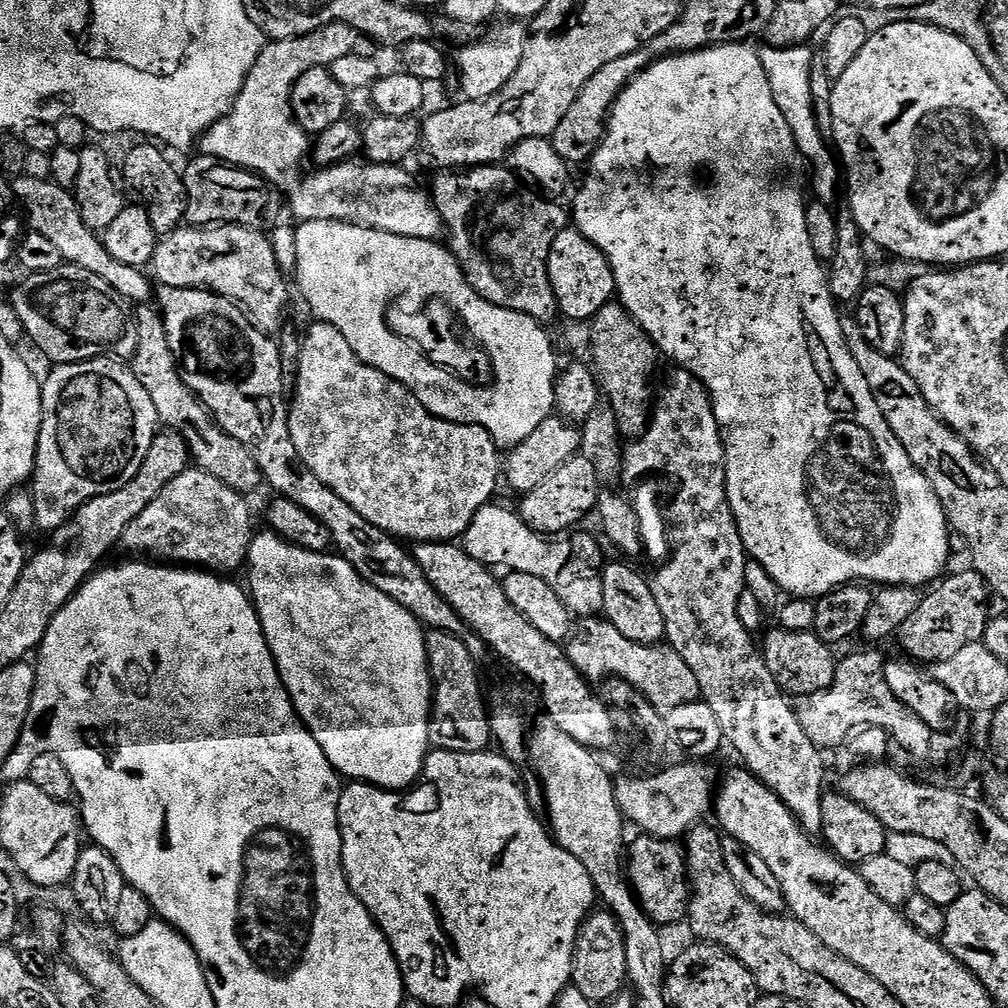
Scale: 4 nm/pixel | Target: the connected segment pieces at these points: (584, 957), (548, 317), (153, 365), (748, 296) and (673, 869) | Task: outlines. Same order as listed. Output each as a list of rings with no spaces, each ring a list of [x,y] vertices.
[[[596,910],[585,920],[576,939],[576,953],[572,963],[572,984],[593,1005],[600,1006],[621,995],[623,986],[628,980],[626,966],[626,946],[620,924],[615,916],[607,910]]]
[[[494,164],[460,171],[448,170],[433,182],[430,195],[444,217],[447,235],[452,235],[450,251],[460,263],[468,285],[494,306],[521,312],[548,326],[552,319],[557,319],[560,310],[548,277],[550,248],[554,246],[554,238],[558,238],[560,231],[569,227],[570,212],[562,205],[555,204],[555,199],[531,187],[523,188],[520,185],[521,177],[515,171],[507,170]]]
[[[147,303],[139,305],[135,311],[138,346],[132,355],[130,367],[138,382],[142,382],[146,394],[150,394],[150,402],[154,402],[154,410],[161,425],[184,439],[191,463],[201,472],[218,478],[218,482],[226,482],[226,486],[238,493],[249,494],[248,492],[254,491],[262,484],[258,464],[254,462],[246,446],[224,432],[212,413],[208,412],[204,404],[183,384],[176,359],[170,350],[170,342],[166,342],[166,326],[160,317],[159,307]]]
[[[748,42],[720,44],[716,48],[701,48],[699,52],[682,52],[675,56],[666,56],[663,60],[655,60],[654,63],[648,65],[643,72],[637,74],[622,89],[615,104],[612,105],[604,136],[586,165],[588,173],[584,176],[584,189],[581,190],[580,197],[576,200],[576,212],[574,208],[574,227],[590,242],[594,242],[594,246],[598,246],[598,250],[602,250],[602,254],[606,254],[606,258],[614,270],[616,296],[619,303],[623,304],[624,309],[640,323],[642,330],[646,330],[648,337],[656,344],[657,353],[663,359],[665,356],[666,359],[673,360],[673,365],[682,367],[690,374],[697,376],[706,386],[706,390],[712,399],[714,414],[718,418],[720,436],[724,440],[728,505],[738,522],[738,530],[742,534],[744,550],[751,559],[757,560],[762,566],[766,566],[766,574],[770,574],[770,578],[774,578],[774,582],[780,588],[781,593],[792,598],[819,598],[830,594],[836,588],[841,588],[843,584],[853,582],[867,582],[872,586],[904,584],[907,588],[920,588],[928,583],[928,585],[931,585],[945,575],[944,567],[947,566],[948,555],[952,552],[953,537],[950,535],[950,525],[944,513],[942,502],[938,498],[938,494],[934,492],[934,486],[930,486],[926,474],[922,474],[922,470],[910,460],[910,454],[906,454],[902,442],[898,442],[894,430],[890,430],[886,418],[882,418],[882,410],[878,410],[878,402],[874,402],[874,394],[870,394],[870,386],[866,386],[866,378],[862,378],[862,370],[858,370],[858,362],[854,362],[854,354],[850,354],[850,350],[846,346],[846,338],[842,334],[842,326],[840,325],[841,313],[836,312],[838,304],[833,299],[831,288],[828,285],[829,273],[818,258],[818,254],[814,254],[814,246],[810,246],[810,234],[806,234],[806,214],[804,213],[806,199],[804,200],[804,192],[800,189],[800,167],[802,168],[800,151],[794,142],[794,134],[790,134],[790,126],[786,126],[786,118],[782,118],[782,110],[778,110],[778,102],[774,102],[774,94],[770,91],[770,82],[760,61],[760,53],[755,47],[752,49],[752,46]]]
[[[647,834],[637,835],[637,840],[631,841],[626,852],[626,879],[632,885],[636,899],[640,902],[640,909],[644,911],[657,926],[676,924],[688,915],[688,901],[692,899],[692,889],[688,883],[688,858],[684,845],[679,839],[657,840]]]

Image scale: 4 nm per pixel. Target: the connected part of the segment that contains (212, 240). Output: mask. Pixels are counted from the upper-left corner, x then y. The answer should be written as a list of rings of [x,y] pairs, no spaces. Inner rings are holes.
[[[244,224],[181,226],[157,243],[150,265],[160,286],[205,288],[228,300],[235,300],[263,332],[276,334],[286,321],[288,284],[278,248],[268,241],[269,233]],[[156,275],[156,276],[155,276]]]

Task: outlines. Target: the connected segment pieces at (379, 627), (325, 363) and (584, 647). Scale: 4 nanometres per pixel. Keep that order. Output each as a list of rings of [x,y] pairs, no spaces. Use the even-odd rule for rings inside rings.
[[[271,530],[257,531],[252,537],[252,544],[248,547],[246,573],[248,572],[247,591],[252,603],[256,606],[256,613],[260,616],[260,625],[264,637],[268,639],[270,650],[274,654],[274,662],[278,666],[278,674],[286,686],[292,699],[292,705],[300,720],[311,732],[312,737],[322,746],[322,754],[330,758],[341,777],[352,782],[375,784],[378,788],[389,790],[407,790],[421,779],[424,762],[430,751],[430,722],[432,721],[432,705],[434,703],[434,689],[432,686],[432,671],[428,668],[428,637],[420,621],[416,620],[405,608],[398,606],[382,590],[367,584],[359,574],[339,554],[328,552],[311,552],[302,550]]]
[[[312,322],[308,333],[306,330],[302,337],[301,361],[294,365],[296,393],[293,396],[291,393],[288,409],[290,438],[294,442],[294,450],[298,450],[301,462],[311,472],[318,474],[318,478],[322,478],[322,482],[326,482],[330,486],[330,490],[334,490],[334,494],[338,494],[338,498],[342,498],[342,502],[354,506],[354,510],[358,510],[358,514],[362,514],[362,518],[366,518],[366,522],[370,522],[370,526],[378,526],[378,530],[396,537],[401,542],[409,542],[408,540],[421,544],[439,540],[452,542],[463,537],[464,531],[470,526],[471,519],[474,518],[478,510],[486,507],[493,499],[496,483],[501,483],[502,480],[502,452],[493,442],[492,435],[477,424],[456,424],[453,420],[443,420],[430,414],[430,410],[426,410],[426,406],[422,406],[422,402],[418,402],[418,398],[414,398],[414,394],[410,390],[406,390],[406,386],[402,386],[402,382],[398,382],[394,378],[382,374],[382,370],[374,370],[374,366],[362,362],[362,358],[358,358],[358,354],[354,354],[354,350],[350,350],[350,342],[346,342],[346,338],[342,338],[342,330],[323,322]]]
[[[603,618],[581,619],[567,641],[566,651],[571,664],[585,679],[592,682],[611,678],[626,680],[661,714],[701,699],[698,678],[677,652],[666,646],[631,642]]]

